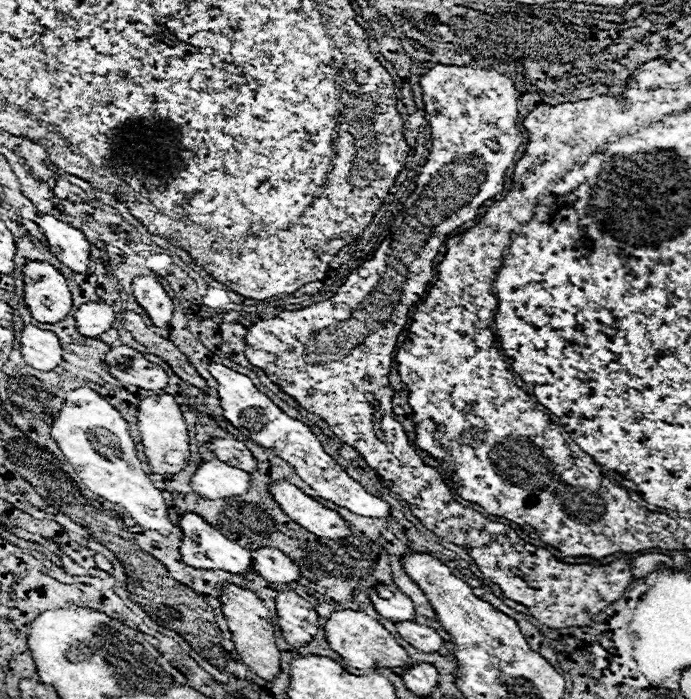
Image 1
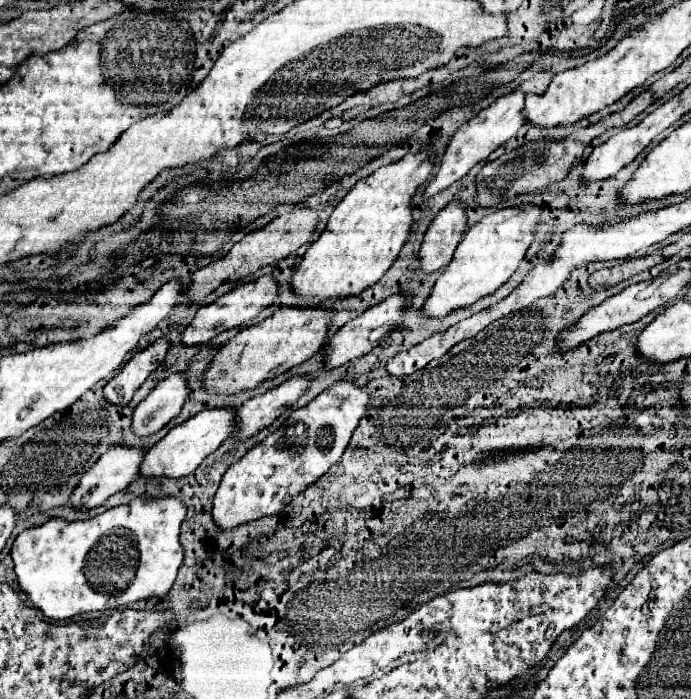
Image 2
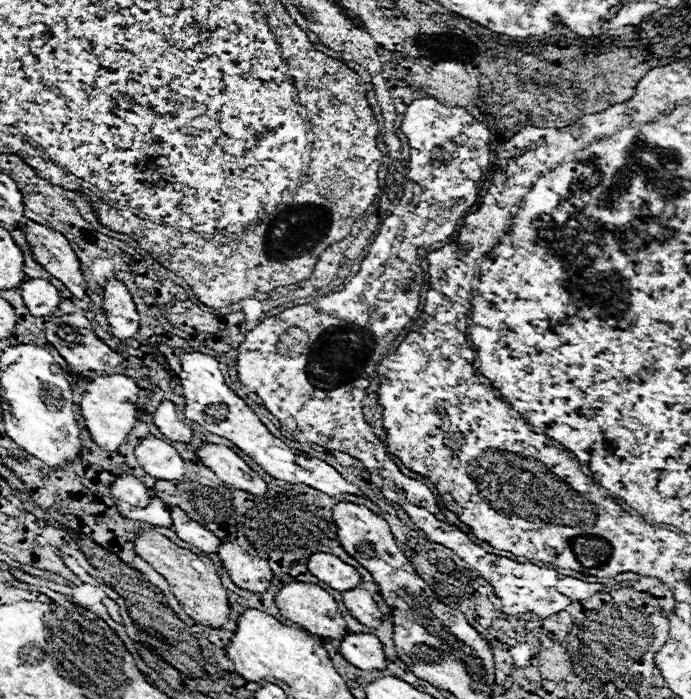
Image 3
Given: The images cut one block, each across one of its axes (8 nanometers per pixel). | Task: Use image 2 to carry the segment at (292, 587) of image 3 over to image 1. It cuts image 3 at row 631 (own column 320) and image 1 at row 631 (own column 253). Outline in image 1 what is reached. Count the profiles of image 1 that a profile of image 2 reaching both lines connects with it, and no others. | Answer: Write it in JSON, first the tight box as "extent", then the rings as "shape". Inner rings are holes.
{"extent":[326,610,412,668],"shape":[[[342,610],[334,612],[326,624],[326,642],[334,652],[338,652],[346,664],[352,668],[410,668],[412,662],[402,646],[396,644],[392,634],[374,618],[370,618],[364,612],[354,612],[354,610]]]}

